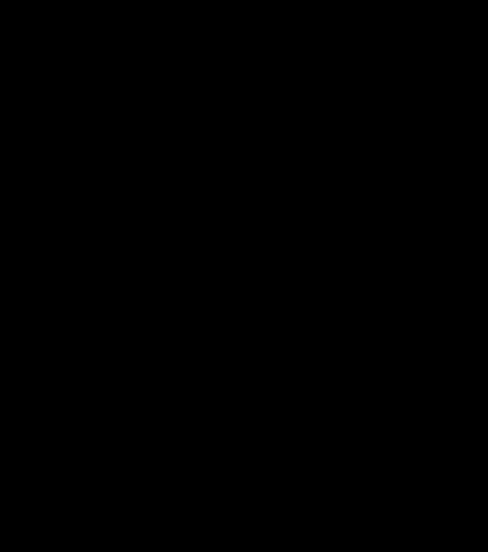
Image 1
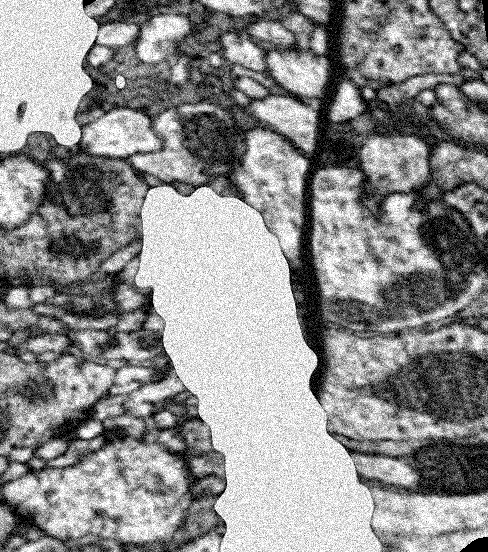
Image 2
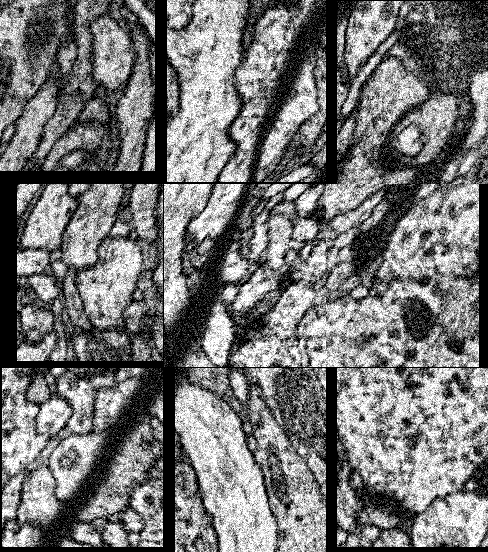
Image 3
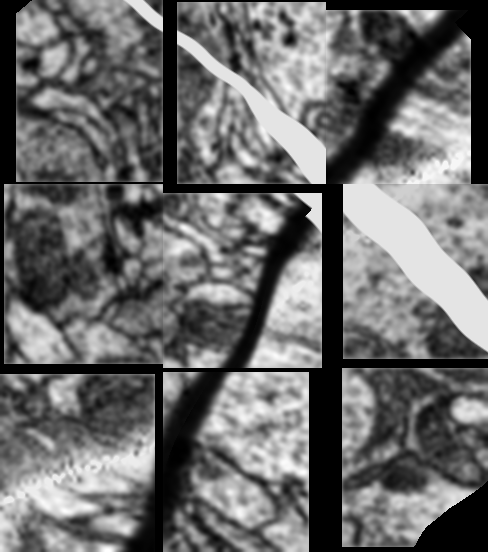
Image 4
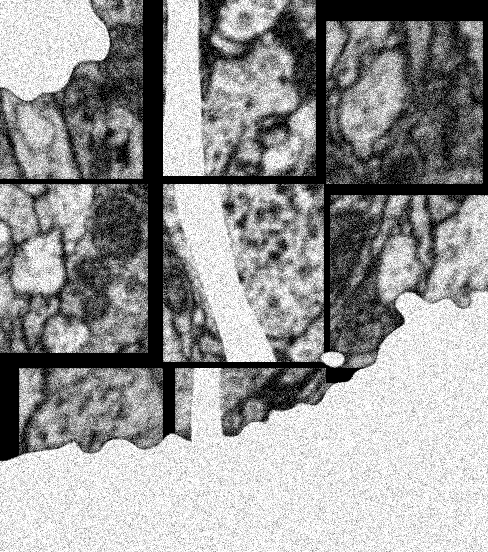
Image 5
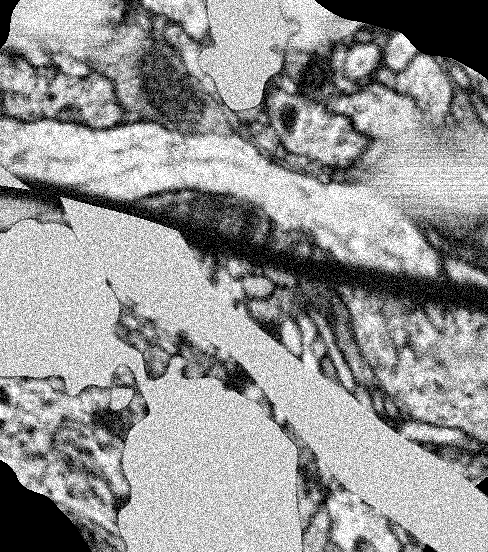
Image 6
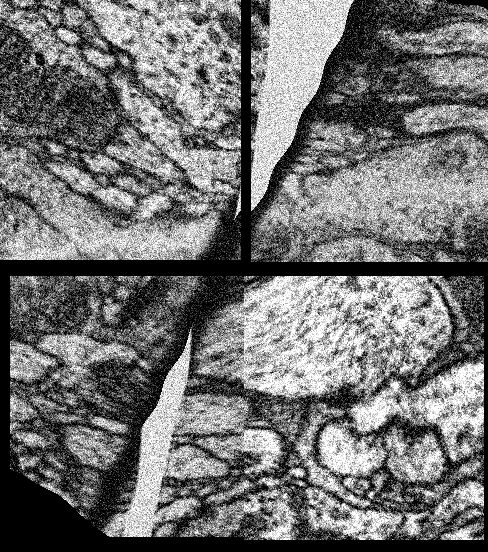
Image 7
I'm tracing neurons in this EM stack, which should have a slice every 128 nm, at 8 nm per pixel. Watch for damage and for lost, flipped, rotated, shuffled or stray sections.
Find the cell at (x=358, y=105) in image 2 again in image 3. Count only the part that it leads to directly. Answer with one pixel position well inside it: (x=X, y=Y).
(x=98, y=209)

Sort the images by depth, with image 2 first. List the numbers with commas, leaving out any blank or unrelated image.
2, 4, 7, 5, 3, 6

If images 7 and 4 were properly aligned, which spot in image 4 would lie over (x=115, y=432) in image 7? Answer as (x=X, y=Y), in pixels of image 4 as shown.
(x=57, y=433)

